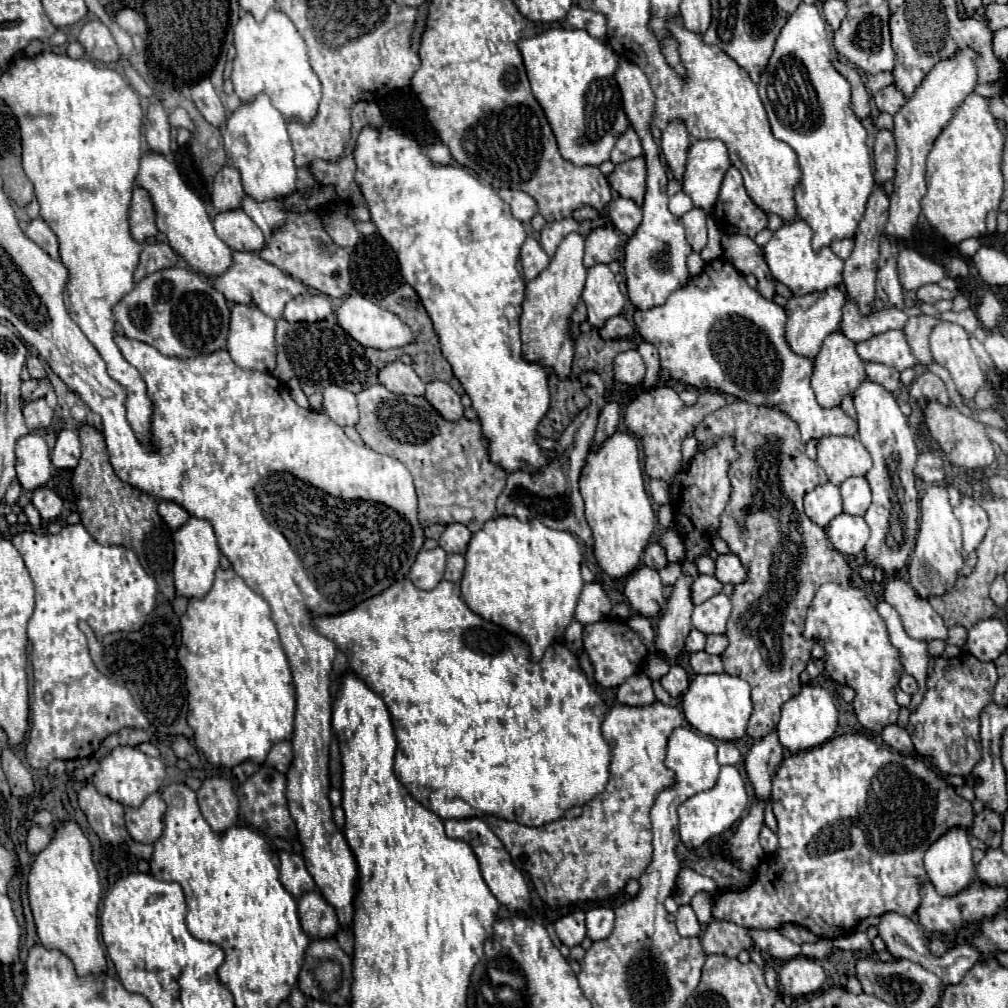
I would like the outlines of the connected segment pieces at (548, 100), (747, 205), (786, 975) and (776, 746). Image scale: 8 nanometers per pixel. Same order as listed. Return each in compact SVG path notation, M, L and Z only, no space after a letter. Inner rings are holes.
M552 28L534 38L520 40L518 48L524 58L532 94L536 96L538 104L542 106L542 110L552 126L552 132L556 136L562 158L572 162L574 166L600 166L602 162L610 160L610 152L612 152L616 140L630 128L630 122L628 122L628 118L624 114L624 106L622 106L622 94L614 80L614 70L618 66L618 58L616 58L616 52L610 48L610 44L602 38L590 36L586 30Z
M734 166L726 172L722 180L712 216L720 232L724 234L744 234L754 238L760 230L768 226L768 214L750 200L748 192L744 190L742 176Z
M796 956L780 968L778 980L784 994L790 994L792 998L800 998L820 990L826 976L816 960L810 960L806 956Z
M776 730L766 734L760 742L754 742L746 756L746 772L758 798L768 798L772 788L772 776L784 760L784 746L778 740Z

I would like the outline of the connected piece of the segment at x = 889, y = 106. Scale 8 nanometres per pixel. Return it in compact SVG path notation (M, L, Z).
M890 84L874 94L874 102L880 112L888 112L894 116L900 110L900 106L904 104L904 94L894 84Z

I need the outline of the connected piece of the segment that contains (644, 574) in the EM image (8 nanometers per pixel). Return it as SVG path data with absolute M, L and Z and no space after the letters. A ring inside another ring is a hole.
M640 566L624 578L624 596L642 616L658 616L664 604L662 582L656 570Z

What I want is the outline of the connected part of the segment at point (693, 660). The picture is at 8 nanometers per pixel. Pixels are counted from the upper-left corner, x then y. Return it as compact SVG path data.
M706 652L690 654L690 666L696 674L722 674L724 672L720 656L710 656Z

